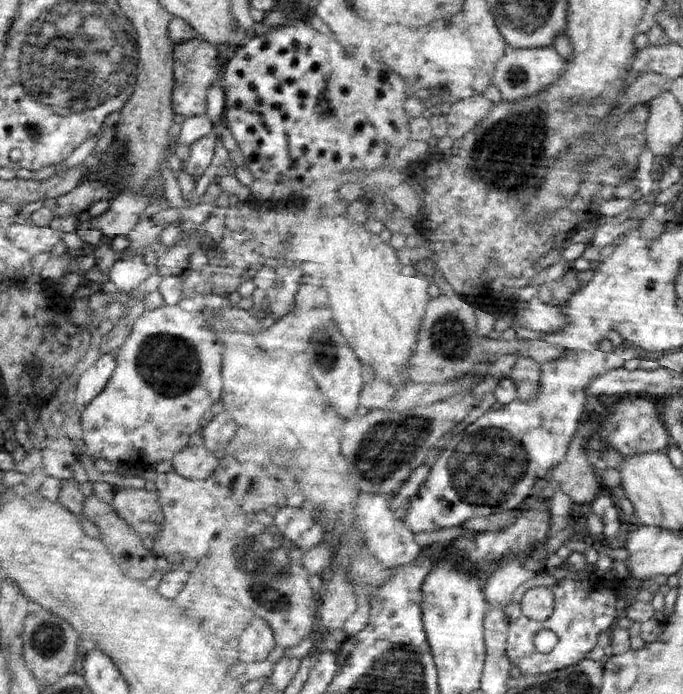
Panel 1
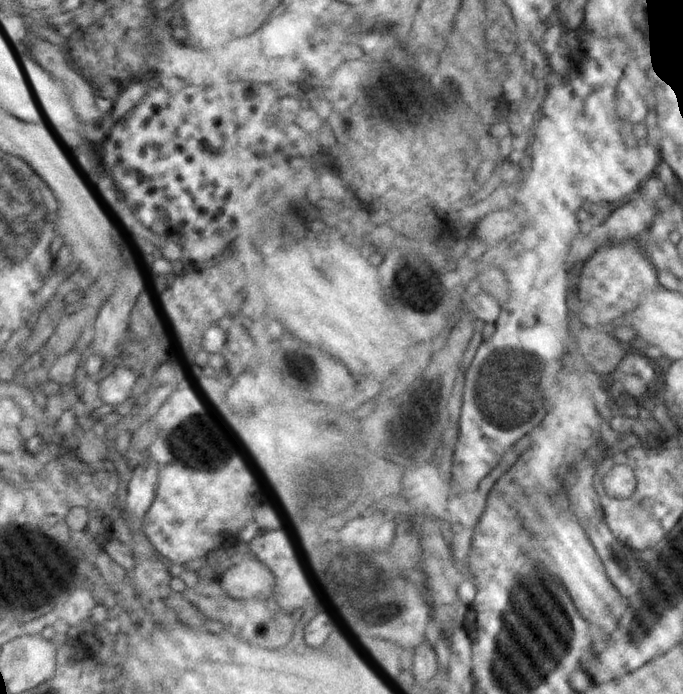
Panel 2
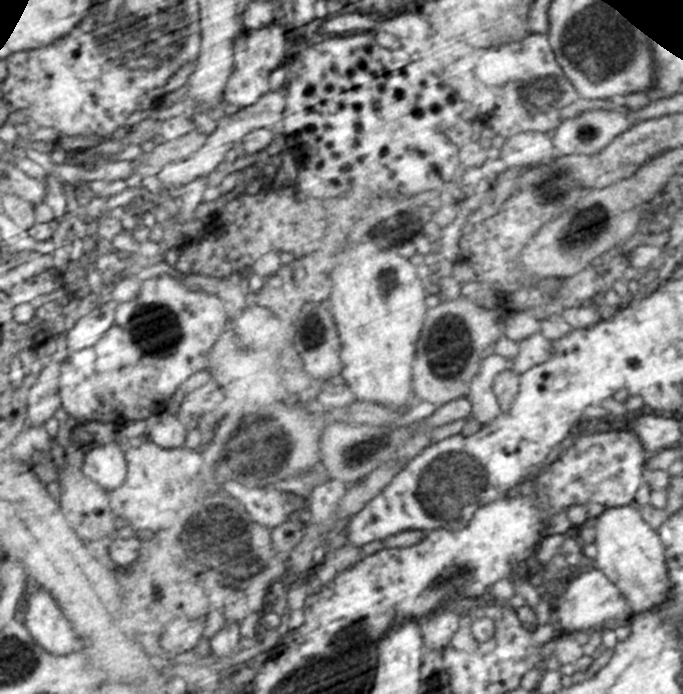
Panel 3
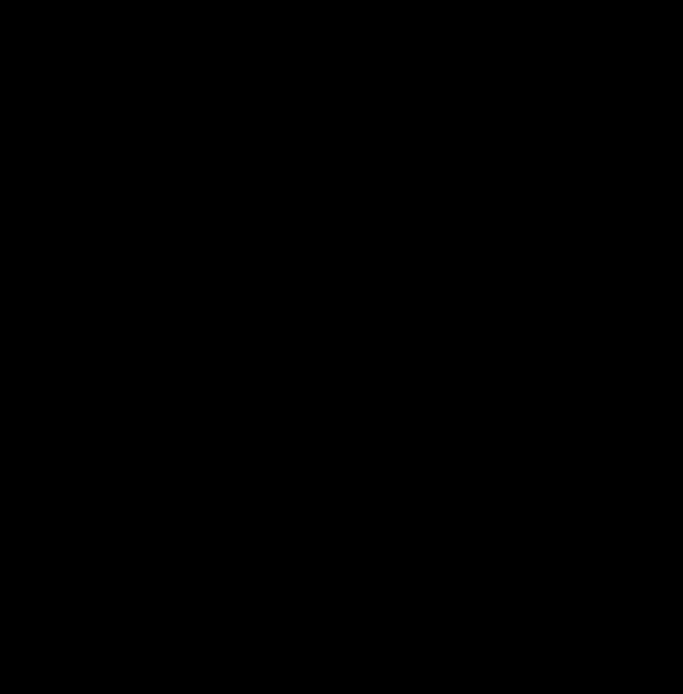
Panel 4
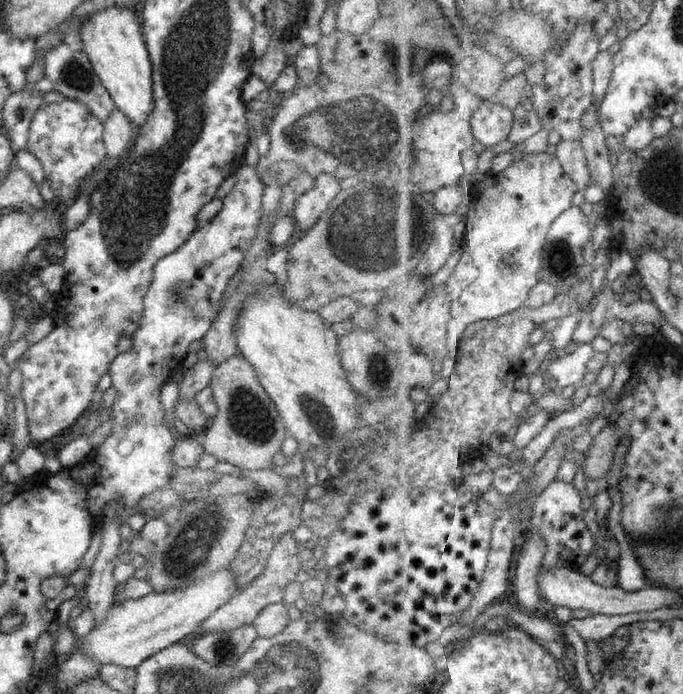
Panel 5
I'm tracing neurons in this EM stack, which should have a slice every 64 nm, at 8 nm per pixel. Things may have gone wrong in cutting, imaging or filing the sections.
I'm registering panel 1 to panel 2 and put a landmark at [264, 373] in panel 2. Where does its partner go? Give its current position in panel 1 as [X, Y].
[293, 333]

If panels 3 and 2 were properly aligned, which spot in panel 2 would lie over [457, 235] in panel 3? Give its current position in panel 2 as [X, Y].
[353, 192]

